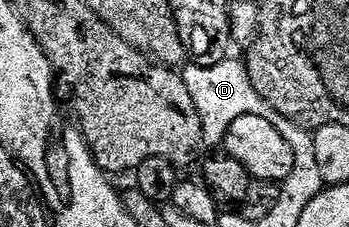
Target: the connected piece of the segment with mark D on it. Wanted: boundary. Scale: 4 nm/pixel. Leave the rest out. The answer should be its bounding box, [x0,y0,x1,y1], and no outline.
[181,58,325,188]

